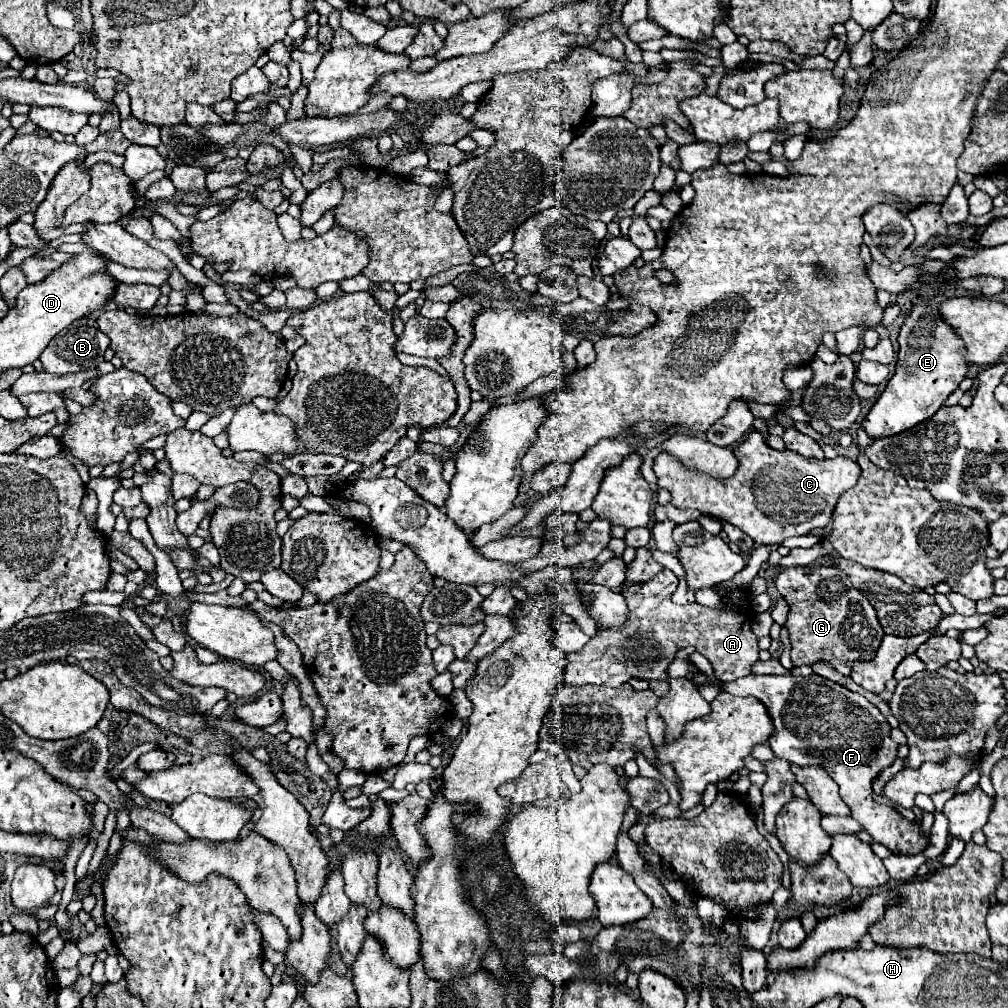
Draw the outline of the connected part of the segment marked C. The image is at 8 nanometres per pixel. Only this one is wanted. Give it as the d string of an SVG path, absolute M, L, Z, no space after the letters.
M753 430L735 448L739 460L737 472L731 478L707 480L707 476L691 476L675 464L673 456L657 456L653 470L659 486L671 492L671 504L691 508L703 514L727 520L749 534L757 544L781 544L789 536L803 536L829 526L833 508L841 492L851 488L861 468L847 456L833 460L811 460L791 450L779 452L763 442L763 436Z

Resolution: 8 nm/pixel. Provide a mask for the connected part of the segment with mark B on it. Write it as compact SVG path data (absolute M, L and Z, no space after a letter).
M85 316L81 320L75 320L65 330L61 330L49 342L49 346L43 350L39 360L43 362L45 372L51 372L51 374L73 374L73 372L81 372L81 370L93 370L103 362L103 354L105 354L107 346L109 346L109 338L97 328L95 318Z

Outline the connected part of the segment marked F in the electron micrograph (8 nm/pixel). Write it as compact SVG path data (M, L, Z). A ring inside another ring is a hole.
M691 672L687 678L695 684L715 684L733 696L755 696L771 712L775 732L769 740L777 758L797 766L821 766L837 782L843 802L851 808L851 816L863 826L871 838L887 846L897 856L915 856L929 846L929 838L921 828L921 820L907 820L891 806L873 800L873 780L891 766L897 758L899 744L891 740L887 718L865 696L843 688L837 682L811 676L755 676L733 682L709 680L701 672Z

